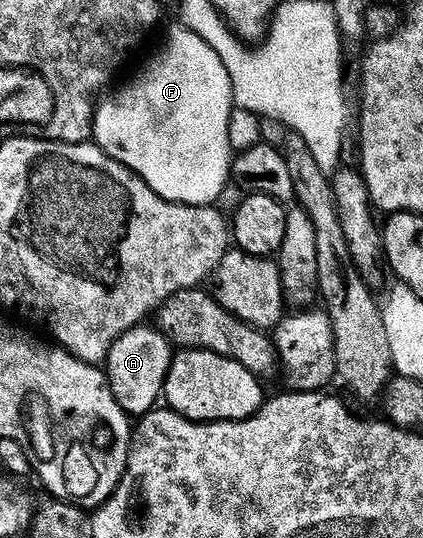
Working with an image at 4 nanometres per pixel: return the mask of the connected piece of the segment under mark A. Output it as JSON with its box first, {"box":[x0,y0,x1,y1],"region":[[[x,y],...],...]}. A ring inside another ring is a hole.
{"box":[104,323,172,419],"region":[[[150,323],[134,325],[112,343],[104,362],[106,382],[116,403],[131,418],[137,419],[159,404],[171,356],[172,342]]]}

